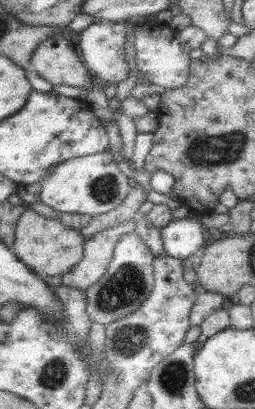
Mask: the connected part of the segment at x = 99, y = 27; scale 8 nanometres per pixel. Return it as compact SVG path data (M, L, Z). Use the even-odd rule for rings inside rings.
M99 21L80 32L78 46L82 60L97 80L103 79L114 85L128 79L130 65L126 55L126 29L131 24L138 25L138 21Z

